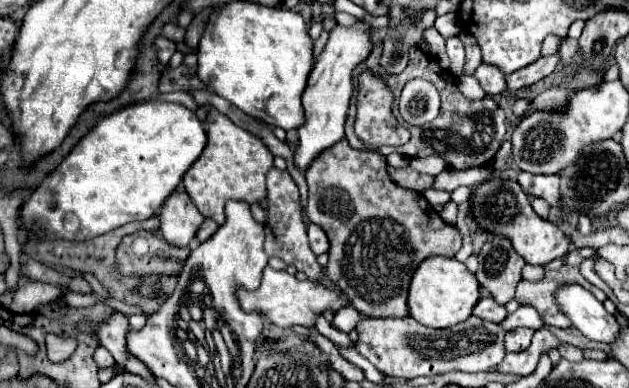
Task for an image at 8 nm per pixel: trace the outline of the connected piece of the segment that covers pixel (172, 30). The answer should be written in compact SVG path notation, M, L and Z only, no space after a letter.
M168 23L164 25L161 31L161 35L168 38L171 41L174 41L176 43L183 42L185 38L186 30L184 28L181 28L177 24L174 23Z

